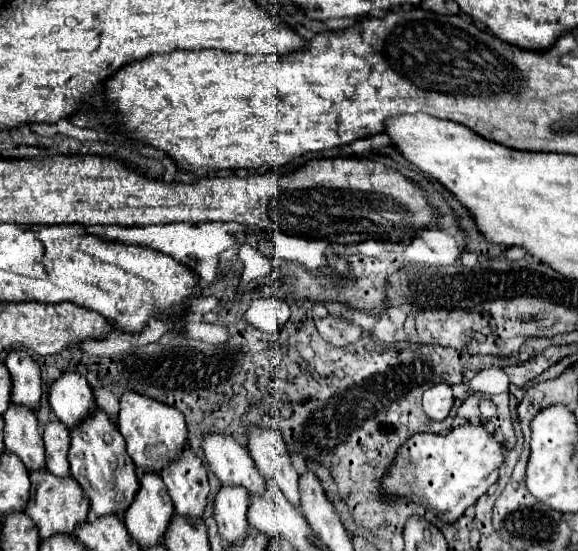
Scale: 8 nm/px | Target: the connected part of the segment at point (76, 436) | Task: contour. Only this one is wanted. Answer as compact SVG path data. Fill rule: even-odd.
M98 408L84 424L72 430L72 446L68 452L70 474L82 486L86 498L90 500L90 510L96 518L100 516L124 516L130 504L136 498L140 488L140 480L136 476L134 462L126 454L126 444L116 426L108 420L108 416Z

